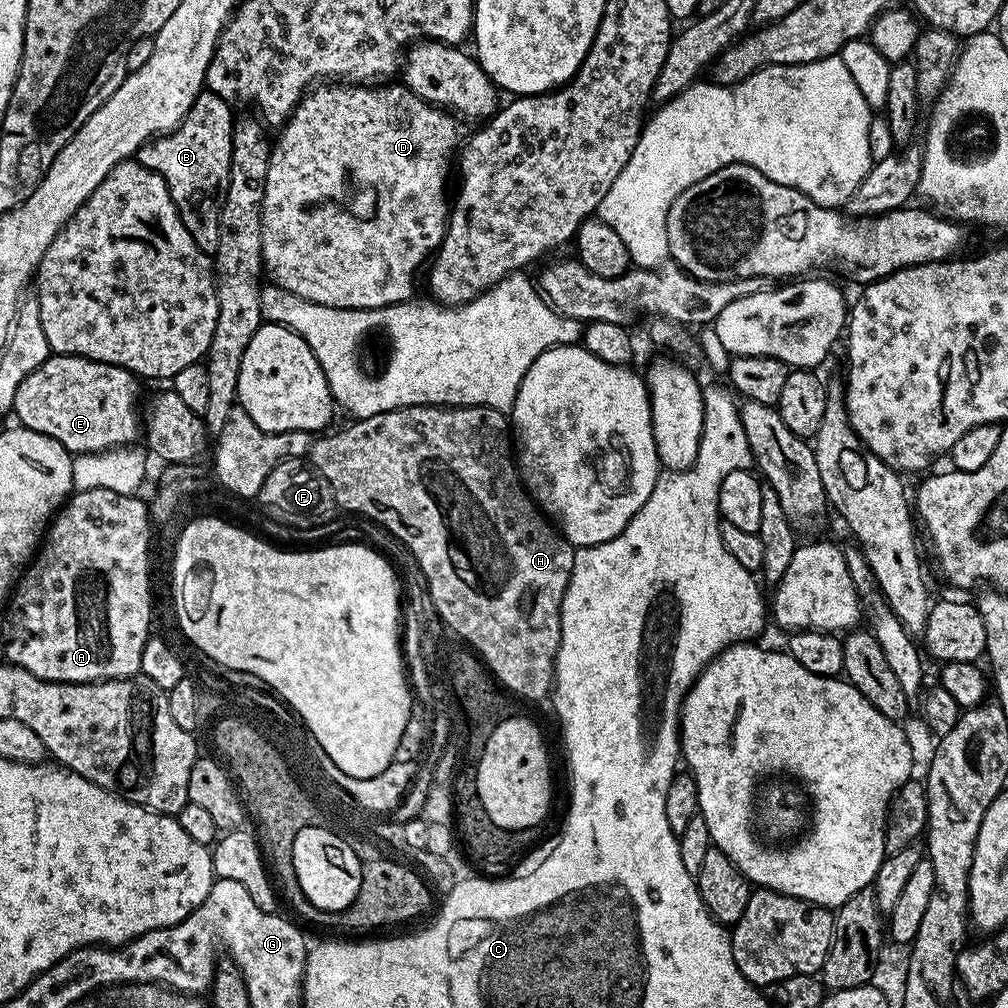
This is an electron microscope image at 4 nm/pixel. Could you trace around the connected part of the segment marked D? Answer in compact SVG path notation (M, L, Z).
M324 82L311 90L305 91L304 97L296 104L296 109L279 129L280 137L274 140L270 148L268 157L268 173L266 174L266 186L264 187L264 209L262 210L262 254L264 255L264 267L267 275L278 285L290 294L298 294L298 298L306 298L310 302L318 302L322 306L331 308L385 308L391 304L400 304L404 300L413 299L416 292L416 271L420 267L427 265L440 251L440 244L444 241L444 236L448 233L448 223L450 221L450 200L448 204L448 156L455 157L462 144L460 136L461 121L453 113L437 108L435 104L427 104L421 96L415 96L409 88L404 87L400 82L384 82L379 86L368 86L363 88L360 82Z

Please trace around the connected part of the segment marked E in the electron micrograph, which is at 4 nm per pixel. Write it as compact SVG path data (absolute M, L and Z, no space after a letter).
M59 354L49 355L46 362L42 362L42 366L38 366L38 370L34 370L34 374L26 374L26 378L22 378L22 386L18 386L18 394L14 394L14 402L12 403L12 412L17 416L19 423L23 427L34 430L38 434L46 434L50 438L57 440L66 451L73 454L83 454L86 452L105 452L108 448L119 448L121 446L132 446L137 443L136 435L142 432L142 416L136 413L136 395L140 392L141 381L133 376L131 372L121 368L118 364L104 364L101 360L88 360L85 356L61 356Z

